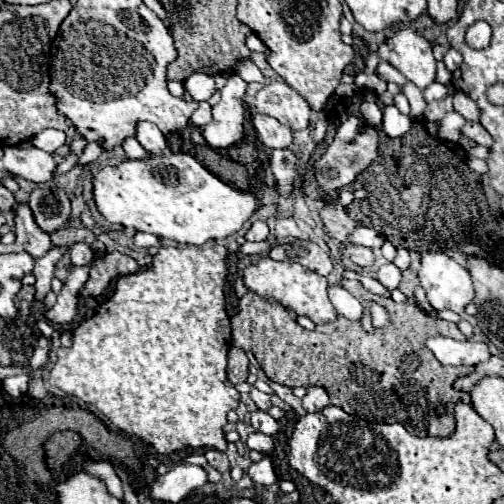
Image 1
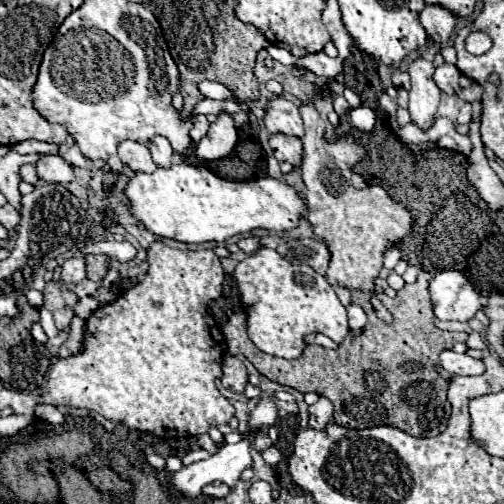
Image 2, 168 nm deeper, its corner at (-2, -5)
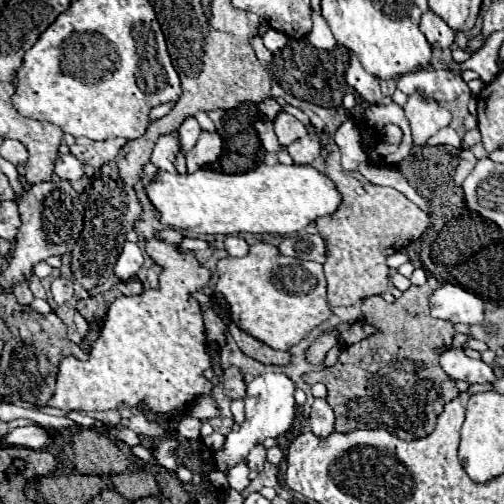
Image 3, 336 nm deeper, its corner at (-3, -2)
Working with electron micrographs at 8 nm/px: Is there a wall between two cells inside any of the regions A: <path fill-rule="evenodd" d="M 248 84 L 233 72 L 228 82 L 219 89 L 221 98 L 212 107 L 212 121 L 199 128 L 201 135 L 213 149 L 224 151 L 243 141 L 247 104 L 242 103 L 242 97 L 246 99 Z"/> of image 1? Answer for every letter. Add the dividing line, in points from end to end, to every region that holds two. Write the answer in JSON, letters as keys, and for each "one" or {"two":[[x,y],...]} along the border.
{"A":"one"}

